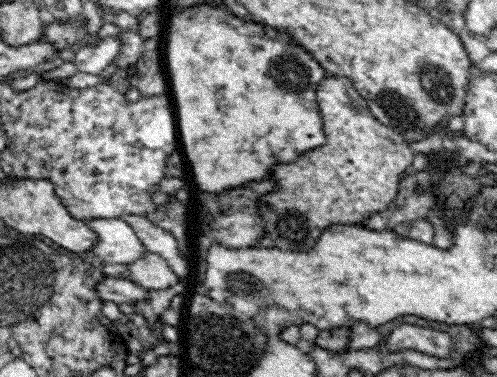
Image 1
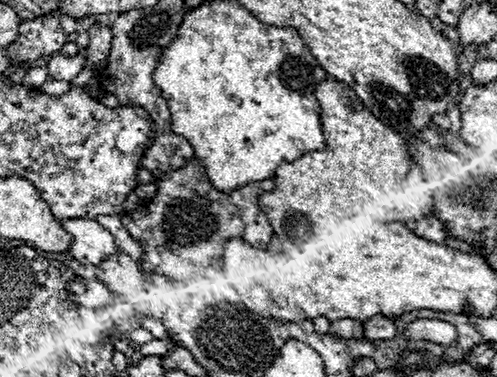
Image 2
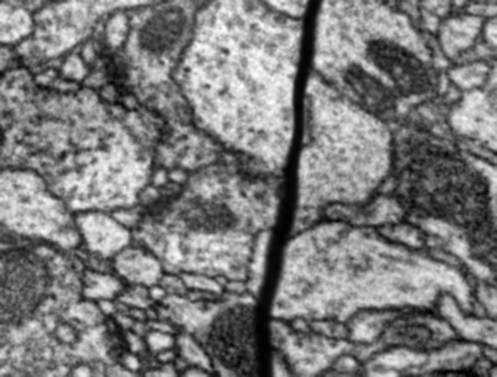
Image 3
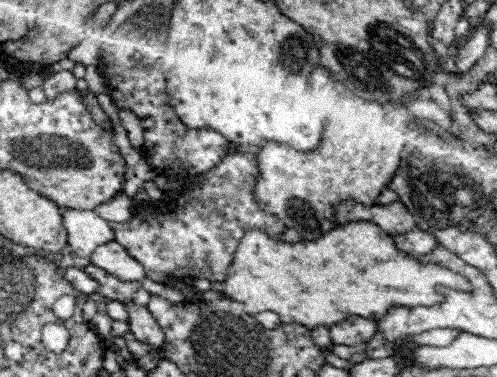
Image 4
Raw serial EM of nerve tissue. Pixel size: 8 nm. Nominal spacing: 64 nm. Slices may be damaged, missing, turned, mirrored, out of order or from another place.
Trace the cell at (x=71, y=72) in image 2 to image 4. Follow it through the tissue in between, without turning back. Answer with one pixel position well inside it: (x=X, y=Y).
(x=65, y=80)

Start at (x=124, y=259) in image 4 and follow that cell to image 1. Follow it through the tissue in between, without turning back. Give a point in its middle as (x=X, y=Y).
(x=151, y=273)

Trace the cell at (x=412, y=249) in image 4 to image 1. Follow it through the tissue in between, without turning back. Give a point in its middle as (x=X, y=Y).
(x=422, y=231)

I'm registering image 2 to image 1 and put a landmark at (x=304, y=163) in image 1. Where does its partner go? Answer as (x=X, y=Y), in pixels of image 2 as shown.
(x=310, y=165)

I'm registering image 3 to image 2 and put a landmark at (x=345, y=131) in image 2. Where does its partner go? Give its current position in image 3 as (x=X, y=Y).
(x=337, y=128)

